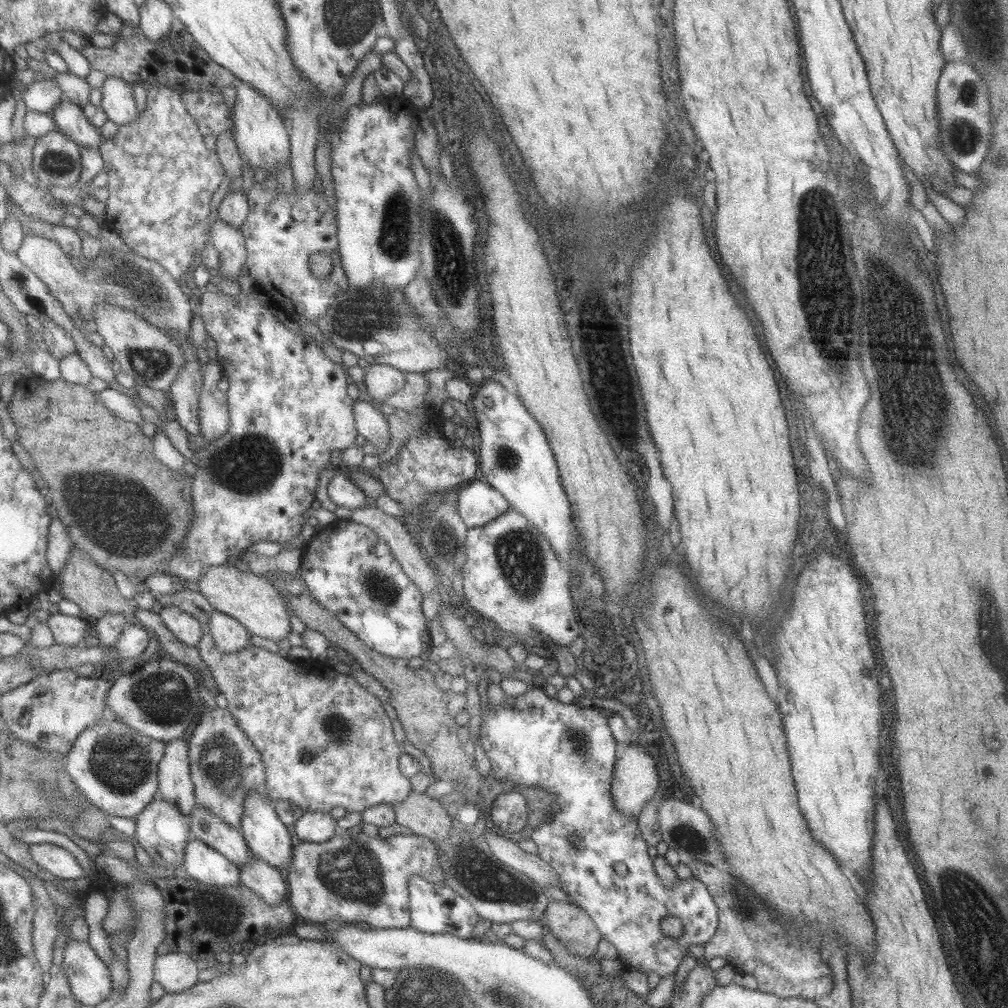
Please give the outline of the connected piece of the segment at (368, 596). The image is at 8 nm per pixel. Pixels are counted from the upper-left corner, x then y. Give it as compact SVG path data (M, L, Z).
M336 519L303 546L303 564L299 578L307 583L312 598L321 603L349 630L353 631L377 652L397 659L425 657L432 647L429 620L423 612L425 596L414 580L407 576L390 544L375 529L357 522Z

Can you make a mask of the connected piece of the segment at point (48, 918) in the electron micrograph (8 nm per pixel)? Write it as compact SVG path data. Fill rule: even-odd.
M11 860L9 866L22 874L30 883L33 889L34 907L34 943L35 952L45 972L45 980L49 982L50 968L53 966L54 948L59 932L59 914L55 908L55 902L51 894L45 888L45 879L42 879L32 870L25 868Z

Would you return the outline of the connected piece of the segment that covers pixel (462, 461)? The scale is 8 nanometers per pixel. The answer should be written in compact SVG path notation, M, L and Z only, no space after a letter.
M426 408L426 415L428 418L426 418L424 436L412 438L379 476L390 498L399 500L401 507L411 515L421 514L431 495L439 493L445 495L447 490L467 480L475 481L480 466L480 456L477 456L473 449L456 446L444 435L443 423L439 420L443 416L441 409L435 411L435 409Z

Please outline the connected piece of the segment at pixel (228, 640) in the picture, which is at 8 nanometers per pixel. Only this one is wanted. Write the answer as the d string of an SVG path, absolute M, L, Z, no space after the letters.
M219 610L210 618L209 630L214 634L216 643L223 652L237 652L256 641L242 622Z

